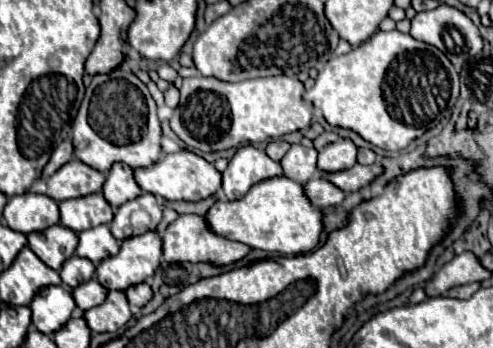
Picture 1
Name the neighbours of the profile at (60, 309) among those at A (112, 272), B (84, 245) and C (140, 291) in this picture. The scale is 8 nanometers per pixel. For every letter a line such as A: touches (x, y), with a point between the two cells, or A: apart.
A: apart
B: apart
C: apart

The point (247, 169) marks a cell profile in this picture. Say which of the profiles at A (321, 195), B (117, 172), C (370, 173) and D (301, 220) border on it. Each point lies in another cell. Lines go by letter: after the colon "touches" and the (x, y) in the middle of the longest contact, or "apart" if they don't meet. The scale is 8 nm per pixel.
A: apart
B: apart
C: apart
D: touches (252, 186)

